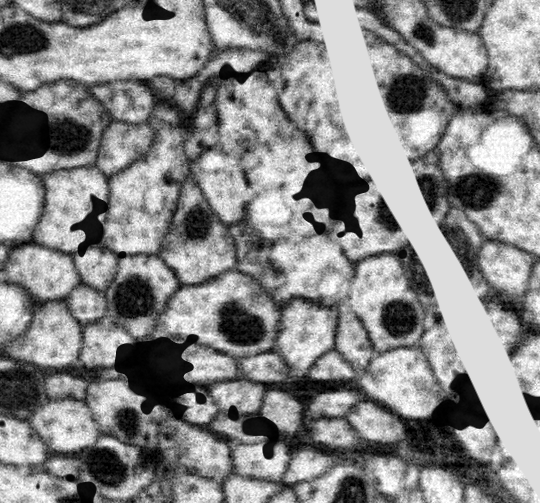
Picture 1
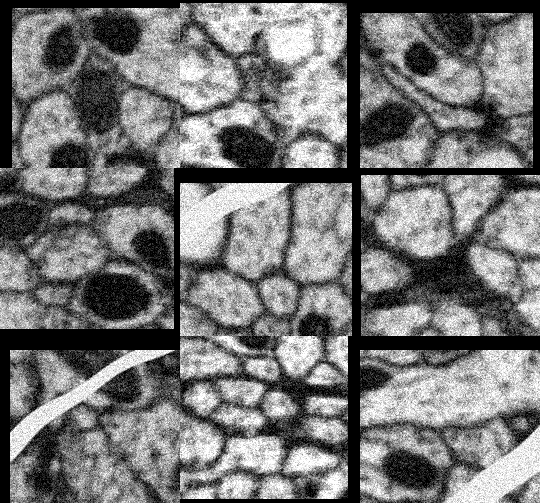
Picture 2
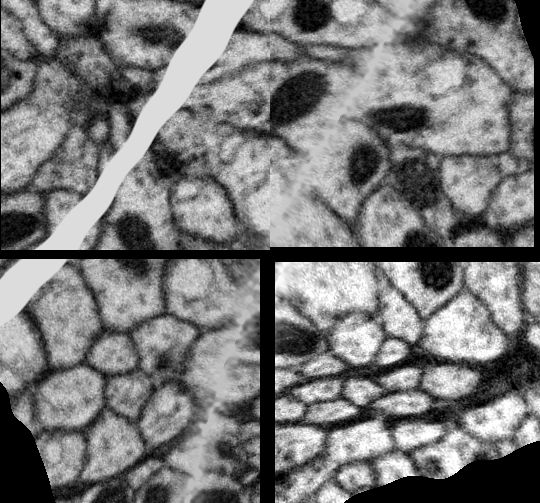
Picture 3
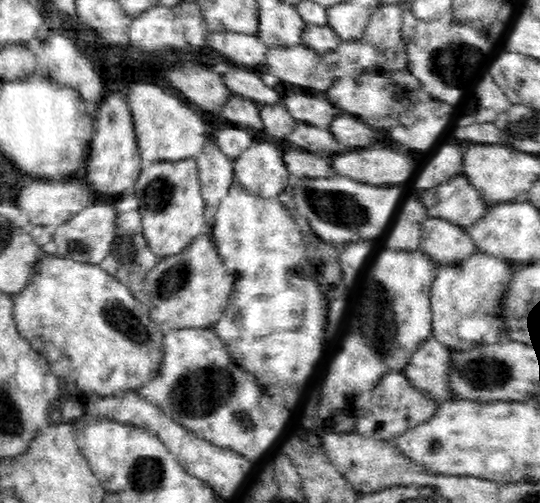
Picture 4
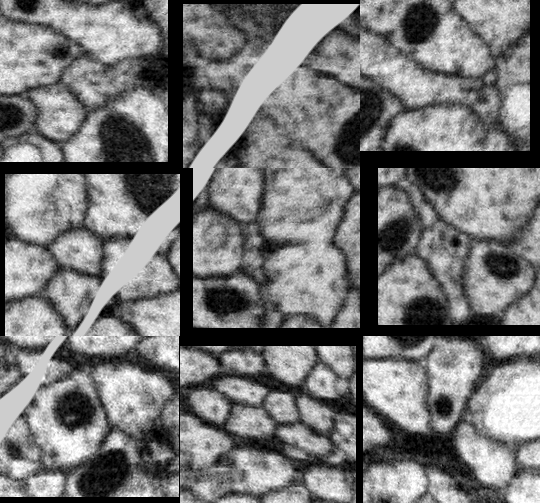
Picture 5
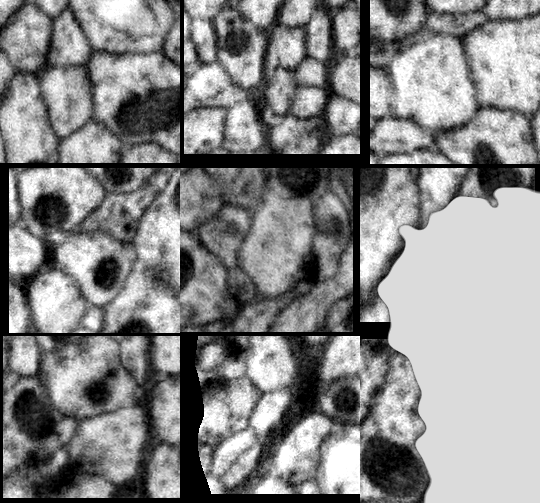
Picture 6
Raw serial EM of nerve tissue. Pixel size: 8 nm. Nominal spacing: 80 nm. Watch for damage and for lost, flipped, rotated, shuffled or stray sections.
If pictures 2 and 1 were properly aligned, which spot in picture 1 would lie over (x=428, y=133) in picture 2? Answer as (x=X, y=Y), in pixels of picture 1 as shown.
(x=433, y=108)

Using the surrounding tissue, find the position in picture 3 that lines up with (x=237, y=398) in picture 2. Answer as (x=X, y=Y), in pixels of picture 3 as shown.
(x=323, y=399)

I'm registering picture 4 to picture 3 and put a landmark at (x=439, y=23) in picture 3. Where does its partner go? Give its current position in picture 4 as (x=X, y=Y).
(x=43, y=398)

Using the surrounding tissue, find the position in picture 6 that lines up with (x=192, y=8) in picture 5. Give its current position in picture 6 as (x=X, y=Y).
(x=314, y=312)

